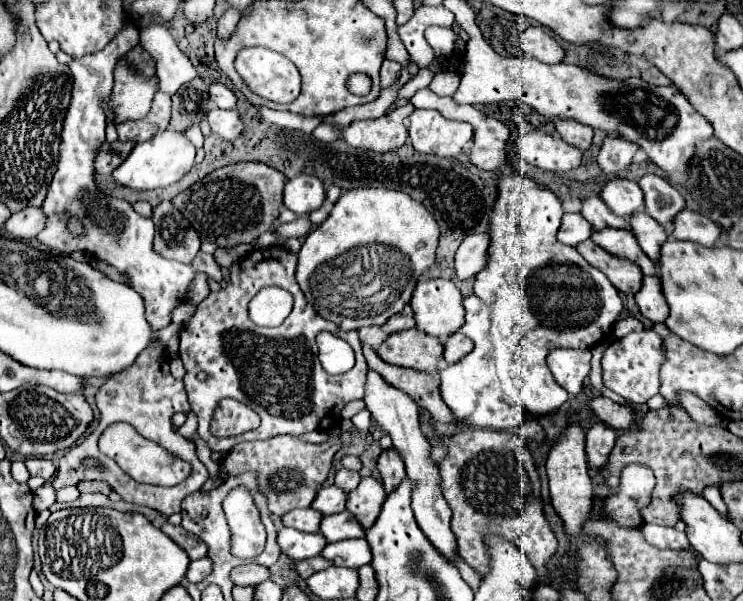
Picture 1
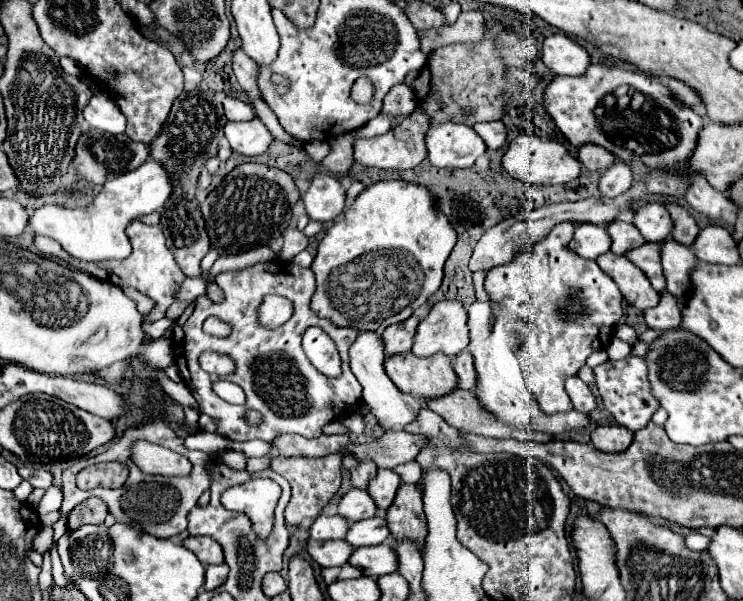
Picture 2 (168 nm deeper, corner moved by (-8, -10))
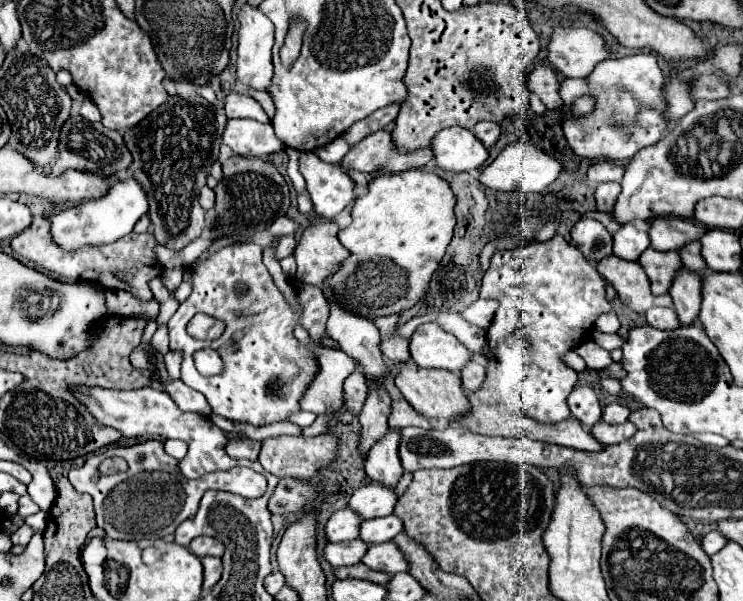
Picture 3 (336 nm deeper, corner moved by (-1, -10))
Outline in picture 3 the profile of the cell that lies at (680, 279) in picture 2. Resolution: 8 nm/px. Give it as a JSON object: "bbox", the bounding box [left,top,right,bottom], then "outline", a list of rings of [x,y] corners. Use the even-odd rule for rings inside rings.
{"bbox":[669,268,701,324],"outline":[[[683,268],[675,278],[669,294],[673,298],[673,306],[681,324],[693,324],[701,310],[701,280],[697,280],[693,272]]]}

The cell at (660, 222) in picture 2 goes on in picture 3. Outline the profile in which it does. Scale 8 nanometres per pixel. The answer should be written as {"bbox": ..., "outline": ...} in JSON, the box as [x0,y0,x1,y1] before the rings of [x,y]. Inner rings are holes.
{"bbox":[651,218,709,252],"outline":[[[657,218],[651,224],[651,246],[659,252],[669,252],[681,248],[689,240],[701,240],[709,228],[703,228],[691,220],[683,218]]]}

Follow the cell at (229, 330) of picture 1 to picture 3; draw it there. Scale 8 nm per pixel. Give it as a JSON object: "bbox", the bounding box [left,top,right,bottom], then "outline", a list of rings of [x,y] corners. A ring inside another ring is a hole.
{"bbox":[169,242,329,426],"outline":[[[245,242],[245,244],[237,244],[237,246],[223,246],[215,252],[211,252],[207,258],[197,260],[191,266],[191,286],[193,286],[193,292],[189,294],[189,298],[177,308],[177,312],[169,320],[171,350],[183,350],[185,352],[185,360],[183,360],[183,366],[181,366],[181,380],[189,388],[195,388],[197,392],[201,392],[207,398],[213,414],[221,414],[221,416],[225,416],[233,422],[249,422],[253,426],[265,426],[265,424],[271,424],[271,422],[281,422],[289,414],[297,412],[299,410],[299,398],[305,394],[309,382],[317,374],[317,358],[315,358],[313,352],[305,350],[297,342],[297,338],[293,336],[293,326],[301,320],[301,324],[309,330],[311,338],[315,338],[317,342],[319,342],[319,338],[327,336],[325,334],[325,322],[327,322],[327,316],[329,316],[329,304],[327,304],[323,292],[319,288],[303,284],[303,290],[297,292],[299,302],[303,306],[303,314],[297,316],[291,310],[291,306],[285,302],[281,292],[275,288],[273,278],[263,264],[263,248],[259,244],[253,244],[253,242]],[[235,284],[245,284],[247,292],[243,296],[237,296],[235,294]],[[197,312],[205,312],[213,318],[223,320],[225,322],[225,332],[217,340],[195,340],[195,338],[191,338],[185,332],[185,326],[187,326],[189,318],[195,316]],[[203,348],[211,348],[211,350],[219,352],[219,356],[223,360],[223,372],[219,376],[197,374],[193,354],[197,350],[203,350]]]}

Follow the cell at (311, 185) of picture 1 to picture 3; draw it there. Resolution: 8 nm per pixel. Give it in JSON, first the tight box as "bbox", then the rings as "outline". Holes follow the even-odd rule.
{"bbox":[299,152,355,220],"outline":[[[315,152],[299,156],[299,172],[307,182],[317,216],[331,220],[355,200],[355,182],[351,176],[341,166],[321,162]]]}

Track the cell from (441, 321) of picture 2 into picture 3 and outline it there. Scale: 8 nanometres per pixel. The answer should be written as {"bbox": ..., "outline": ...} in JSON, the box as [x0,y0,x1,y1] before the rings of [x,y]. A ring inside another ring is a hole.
{"bbox":[411,322,473,372],"outline":[[[435,322],[419,326],[411,338],[411,358],[421,368],[443,368],[451,372],[461,372],[461,368],[473,358],[459,338],[439,328]]]}

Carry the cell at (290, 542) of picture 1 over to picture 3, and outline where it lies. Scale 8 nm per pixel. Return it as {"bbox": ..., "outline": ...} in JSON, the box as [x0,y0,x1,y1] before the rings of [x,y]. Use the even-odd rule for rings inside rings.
{"bbox":[325,538,369,568],"outline":[[[359,538],[357,540],[349,540],[349,542],[339,542],[339,544],[329,542],[327,548],[325,548],[325,560],[333,568],[353,566],[353,564],[361,562],[361,556],[365,556],[367,548],[369,548],[369,544],[365,544]]]}

